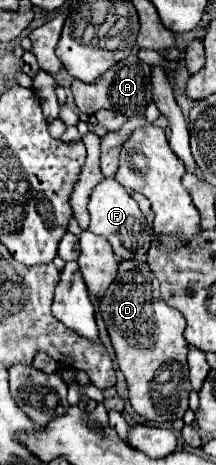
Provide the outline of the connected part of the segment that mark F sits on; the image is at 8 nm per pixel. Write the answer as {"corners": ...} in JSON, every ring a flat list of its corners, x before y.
{"corners":[[104,179,94,187,90,201,88,201,88,211,90,211,88,229,92,233,104,235,110,241,118,259,140,259,148,251,152,237,146,229,148,225,146,217,140,213,138,203,130,197,130,193,116,179]]}

